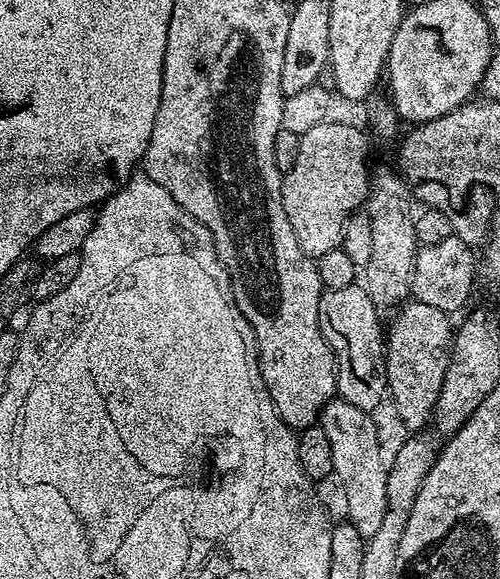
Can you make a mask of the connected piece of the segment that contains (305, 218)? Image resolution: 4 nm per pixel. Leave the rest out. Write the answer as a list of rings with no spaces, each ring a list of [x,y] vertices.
[[[327,118],[296,141],[297,157],[281,178],[281,201],[303,254],[316,258],[340,248],[347,218],[364,205],[371,175],[366,136],[353,124],[332,124]]]

